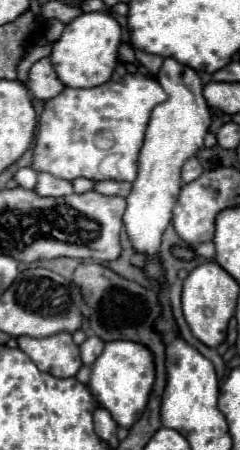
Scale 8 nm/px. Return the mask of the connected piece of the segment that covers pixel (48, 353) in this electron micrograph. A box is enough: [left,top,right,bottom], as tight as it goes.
[18,332,82,378]

